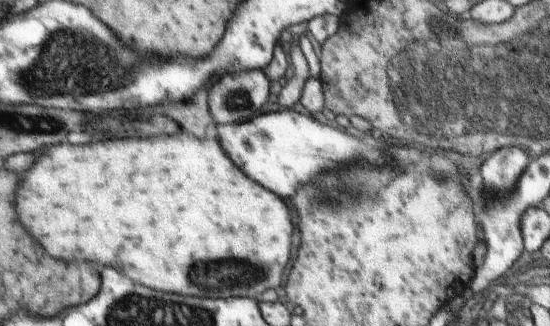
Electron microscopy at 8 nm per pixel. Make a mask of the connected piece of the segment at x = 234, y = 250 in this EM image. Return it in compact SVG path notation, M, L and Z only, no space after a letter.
M180 133L178 137L146 137L146 139L126 139L126 141L102 141L94 145L80 145L74 147L70 143L54 145L50 153L46 153L38 165L34 165L28 173L24 173L24 183L18 199L20 215L26 227L36 235L38 241L54 257L68 259L68 261L96 261L96 263L108 263L118 269L126 269L134 281L148 285L158 291L174 291L184 295L196 295L196 297L250 297L259 299L266 289L278 289L282 283L282 275L286 271L286 265L292 255L292 211L290 207L272 191L264 189L260 183L246 177L232 159L224 153L222 145L216 139L204 137L196 139L188 133Z

